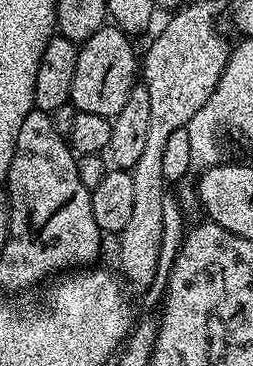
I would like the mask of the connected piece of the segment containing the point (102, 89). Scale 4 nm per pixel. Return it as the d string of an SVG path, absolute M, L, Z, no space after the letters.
M116 26L95 30L77 49L75 78L71 82L69 99L78 112L99 114L110 118L123 110L131 90L139 80L139 56L133 53L133 44L128 35Z

